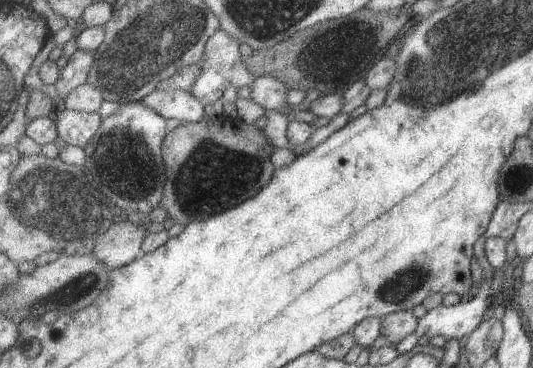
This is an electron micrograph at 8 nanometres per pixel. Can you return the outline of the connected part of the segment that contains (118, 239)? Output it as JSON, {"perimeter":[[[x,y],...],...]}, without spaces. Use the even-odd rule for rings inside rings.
{"perimeter":[[[115,221],[97,243],[93,255],[109,271],[124,267],[143,253],[142,248],[148,235],[147,225],[142,229],[131,221]]]}

